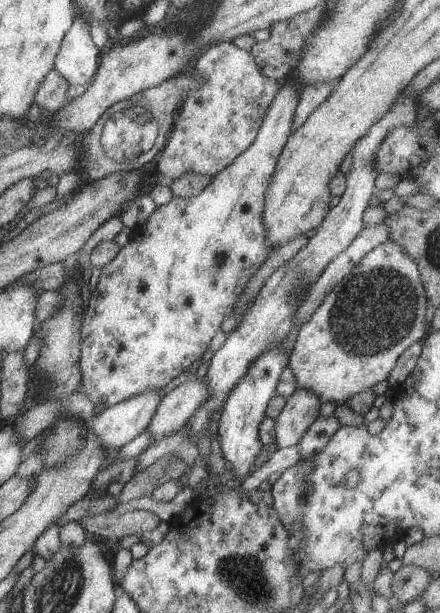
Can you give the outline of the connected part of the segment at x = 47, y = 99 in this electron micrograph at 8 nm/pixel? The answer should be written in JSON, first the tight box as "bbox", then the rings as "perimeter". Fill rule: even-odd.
{"bbox":[34,70,69,114],"perimeter":[[[51,70],[35,92],[34,101],[41,110],[47,109],[54,114],[69,101],[67,89],[69,89],[69,82],[57,71]]]}

